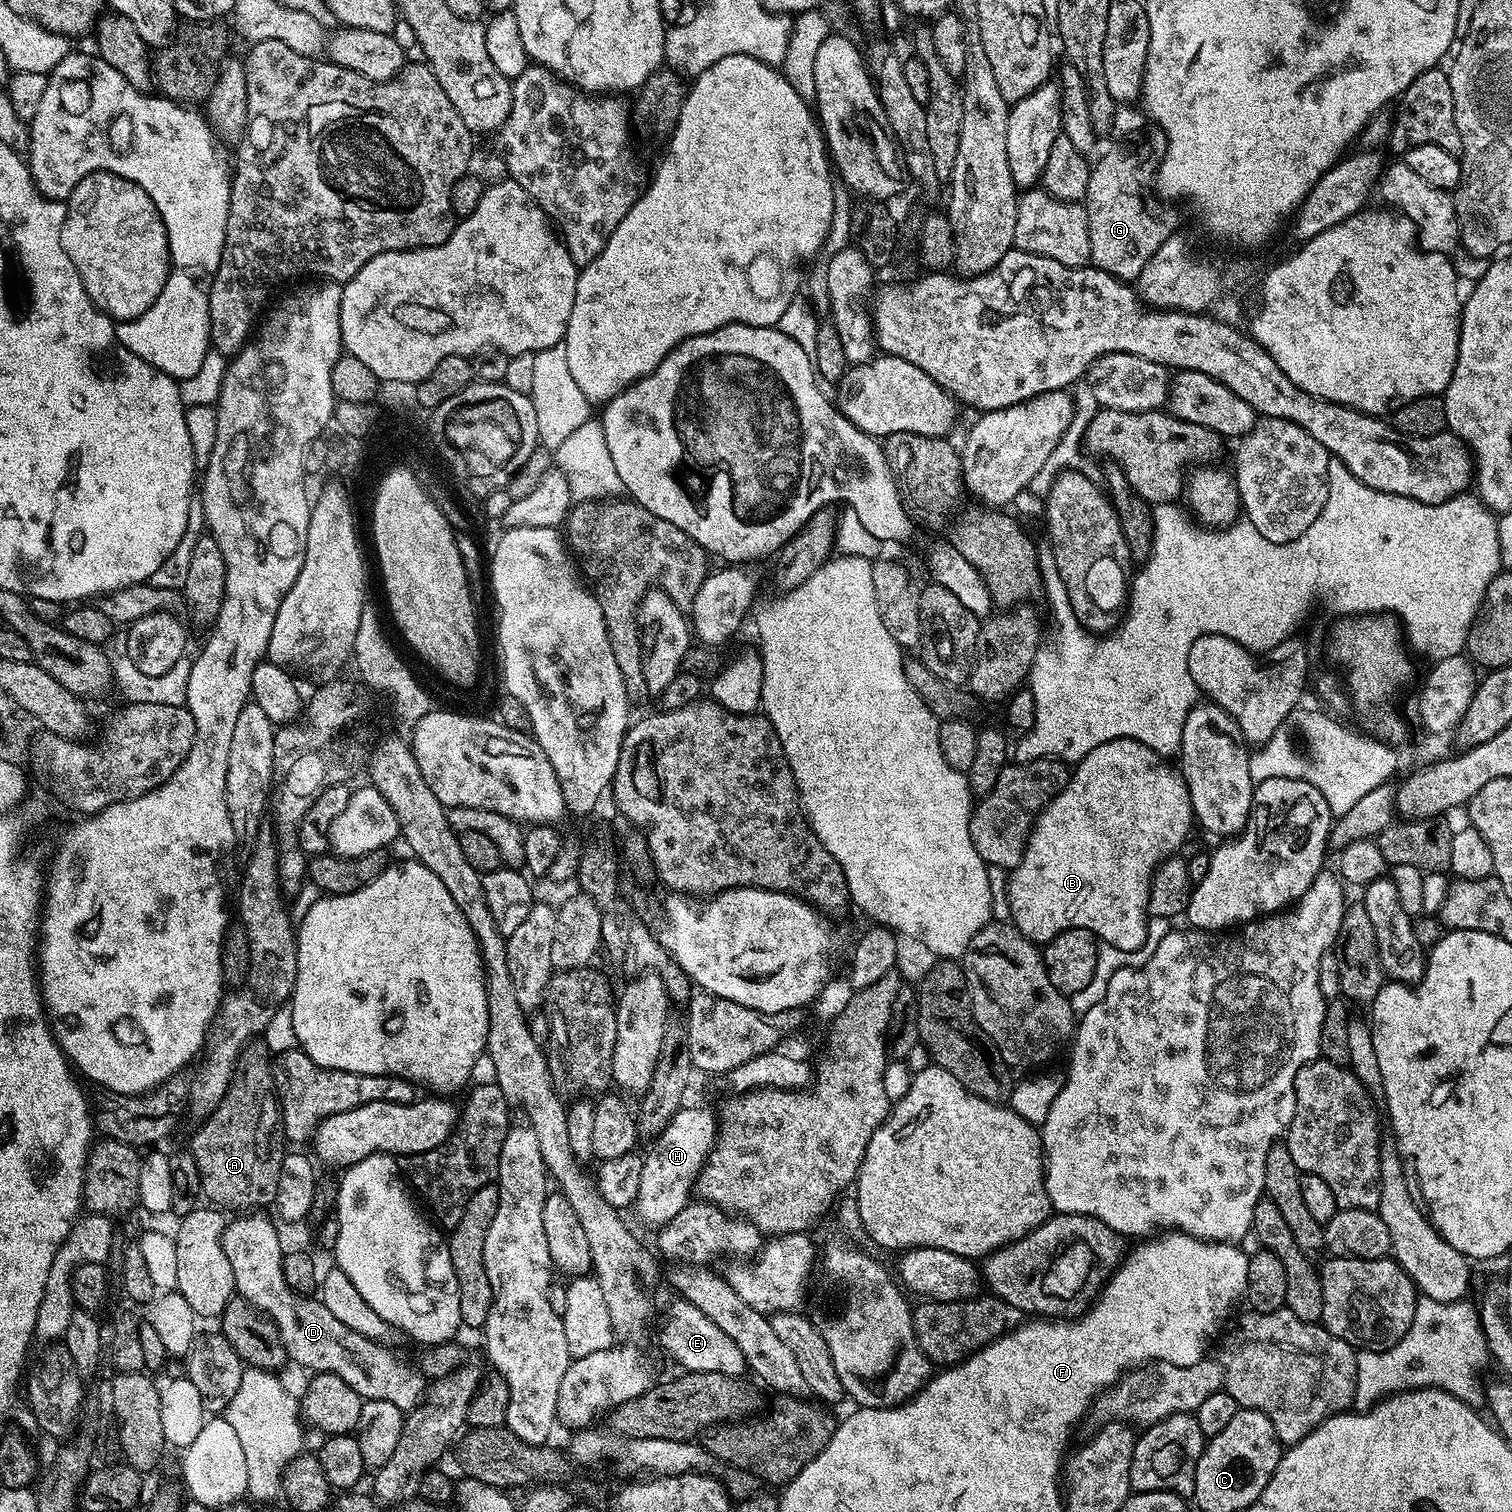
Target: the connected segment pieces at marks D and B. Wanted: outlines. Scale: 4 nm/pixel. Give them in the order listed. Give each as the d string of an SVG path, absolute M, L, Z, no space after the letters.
M248 1214L245 1220L229 1219L221 1235L222 1249L226 1252L226 1258L230 1260L230 1267L234 1274L235 1291L239 1299L252 1304L259 1312L264 1313L268 1319L274 1322L278 1334L284 1343L284 1349L288 1351L289 1361L294 1365L301 1364L309 1368L309 1373L332 1372L346 1386L350 1386L364 1400L381 1399L390 1402L391 1405L401 1409L404 1414L416 1408L426 1396L426 1377L419 1367L407 1364L399 1360L390 1347L375 1340L367 1340L362 1334L350 1330L345 1323L338 1322L319 1298L312 1296L297 1296L290 1286L286 1286L286 1278L282 1278L282 1247L280 1248L280 1236L276 1228L264 1217L264 1214Z
M1111 740L1090 750L1090 754L1086 754L1086 758L1080 760L1078 767L1068 777L1068 785L1037 816L1036 825L1032 827L1032 833L1028 835L1028 845L1024 851L1022 862L1018 862L1018 866L1011 869L1008 877L1010 920L1027 940L1031 940L1037 946L1043 946L1049 944L1055 936L1066 930L1081 928L1082 930L1090 930L1105 945L1108 943L1110 947L1117 948L1122 952L1121 954L1136 953L1140 942L1147 935L1148 891L1152 874L1163 860L1168 860L1181 851L1179 848L1183 846L1184 839L1191 834L1192 828L1194 829L1188 787L1179 771L1173 765L1171 768L1168 764L1171 763L1165 757L1158 755L1153 748L1147 748L1145 744L1137 740Z

